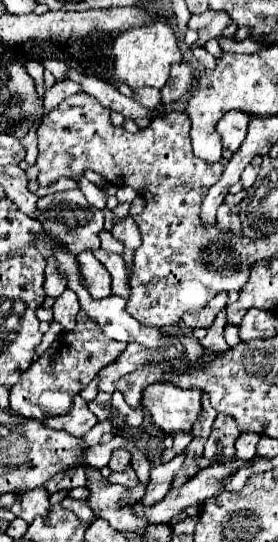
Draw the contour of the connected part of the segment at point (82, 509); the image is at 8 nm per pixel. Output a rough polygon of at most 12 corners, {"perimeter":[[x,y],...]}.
{"perimeter":[[64,499],[64,507],[82,521],[90,521],[94,511],[76,499]]}

